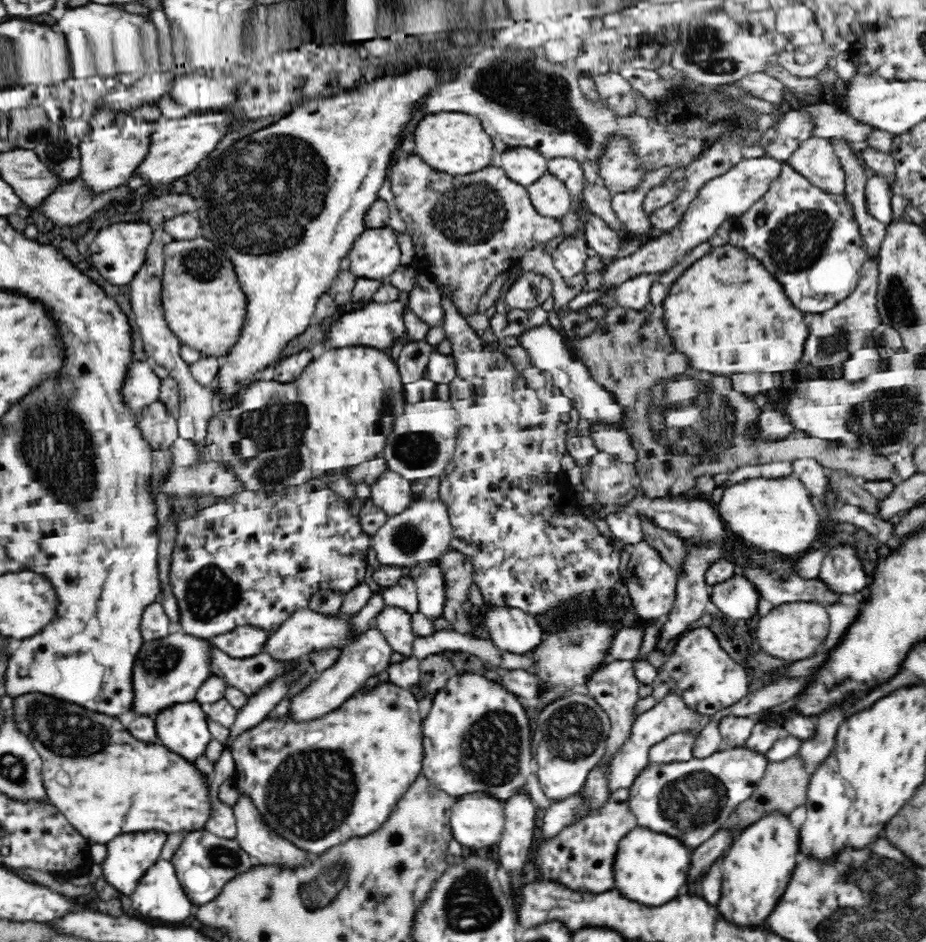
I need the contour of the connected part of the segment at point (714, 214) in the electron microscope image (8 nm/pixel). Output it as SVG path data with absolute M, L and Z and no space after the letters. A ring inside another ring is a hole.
M768 155L743 158L722 176L709 180L700 189L698 196L690 204L690 208L686 210L684 220L670 234L655 236L651 241L641 243L639 249L632 255L614 260L610 265L606 265L598 288L608 290L637 275L660 275L670 269L675 263L683 260L694 246L710 241L724 221L728 218L735 220L758 202L768 191L770 184L780 176L780 168L781 161L774 160Z

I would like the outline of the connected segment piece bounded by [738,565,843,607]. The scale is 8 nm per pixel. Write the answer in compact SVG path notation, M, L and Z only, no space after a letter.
M744 567L738 570L758 589L761 598L766 598L774 606L784 602L815 602L822 605L840 603L843 594L834 592L819 577L804 579L800 575L792 575L788 580L778 581L770 577L764 567Z

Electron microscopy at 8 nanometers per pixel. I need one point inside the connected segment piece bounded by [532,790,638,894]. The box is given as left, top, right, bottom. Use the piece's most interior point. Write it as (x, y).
(581, 856)

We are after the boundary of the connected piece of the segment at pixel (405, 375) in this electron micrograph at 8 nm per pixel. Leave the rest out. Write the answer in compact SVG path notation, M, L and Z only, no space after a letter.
M410 340L401 350L397 361L403 384L424 379L434 345L425 341Z

